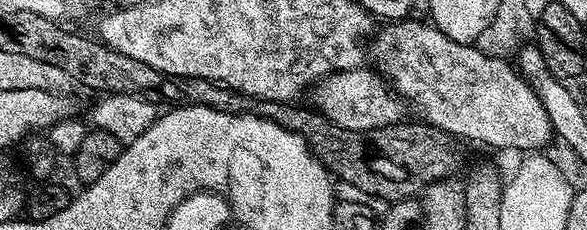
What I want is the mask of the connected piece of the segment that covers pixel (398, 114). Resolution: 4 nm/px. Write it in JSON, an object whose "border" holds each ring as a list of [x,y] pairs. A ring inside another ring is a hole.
{"border":[[[367,67],[346,69],[340,73],[330,73],[323,78],[313,89],[314,108],[333,123],[337,123],[337,127],[345,127],[358,133],[367,133],[370,129],[395,125],[398,121],[404,120],[405,105],[399,94],[378,72],[368,69]]]}

